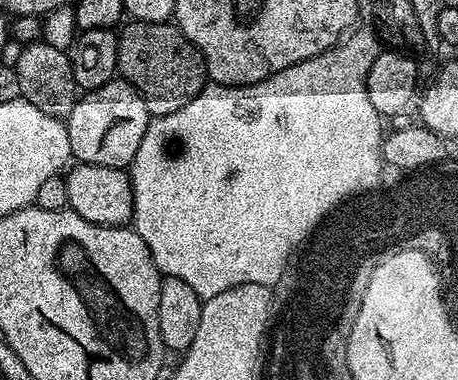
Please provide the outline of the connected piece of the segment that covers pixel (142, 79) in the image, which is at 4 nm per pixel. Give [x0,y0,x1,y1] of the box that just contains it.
[117,21,207,117]

